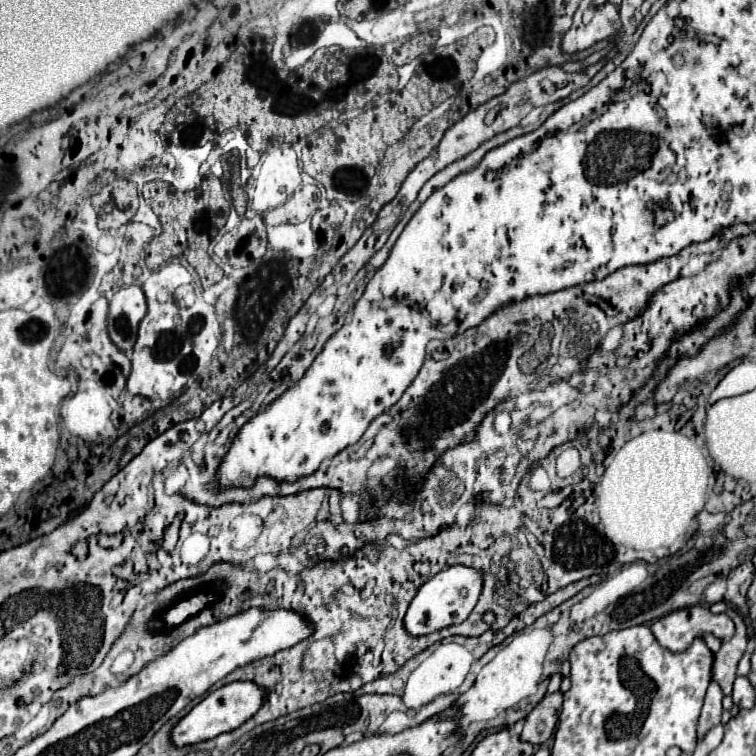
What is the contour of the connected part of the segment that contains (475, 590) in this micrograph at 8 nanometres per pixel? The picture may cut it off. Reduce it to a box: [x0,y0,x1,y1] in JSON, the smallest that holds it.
[403,565,481,637]

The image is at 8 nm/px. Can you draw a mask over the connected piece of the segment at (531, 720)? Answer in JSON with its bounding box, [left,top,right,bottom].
[521,691,563,745]

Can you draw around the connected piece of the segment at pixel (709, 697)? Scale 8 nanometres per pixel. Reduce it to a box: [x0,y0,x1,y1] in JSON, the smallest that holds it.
[697,681,723,741]

